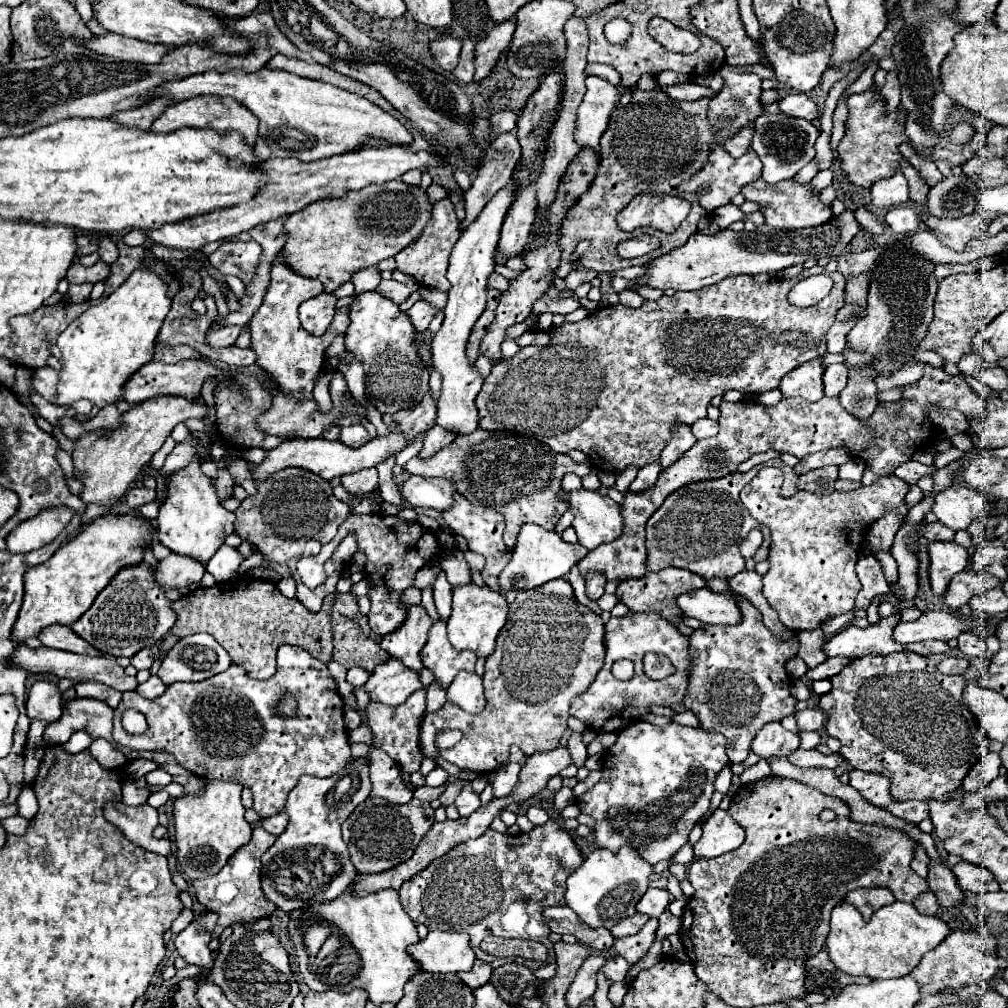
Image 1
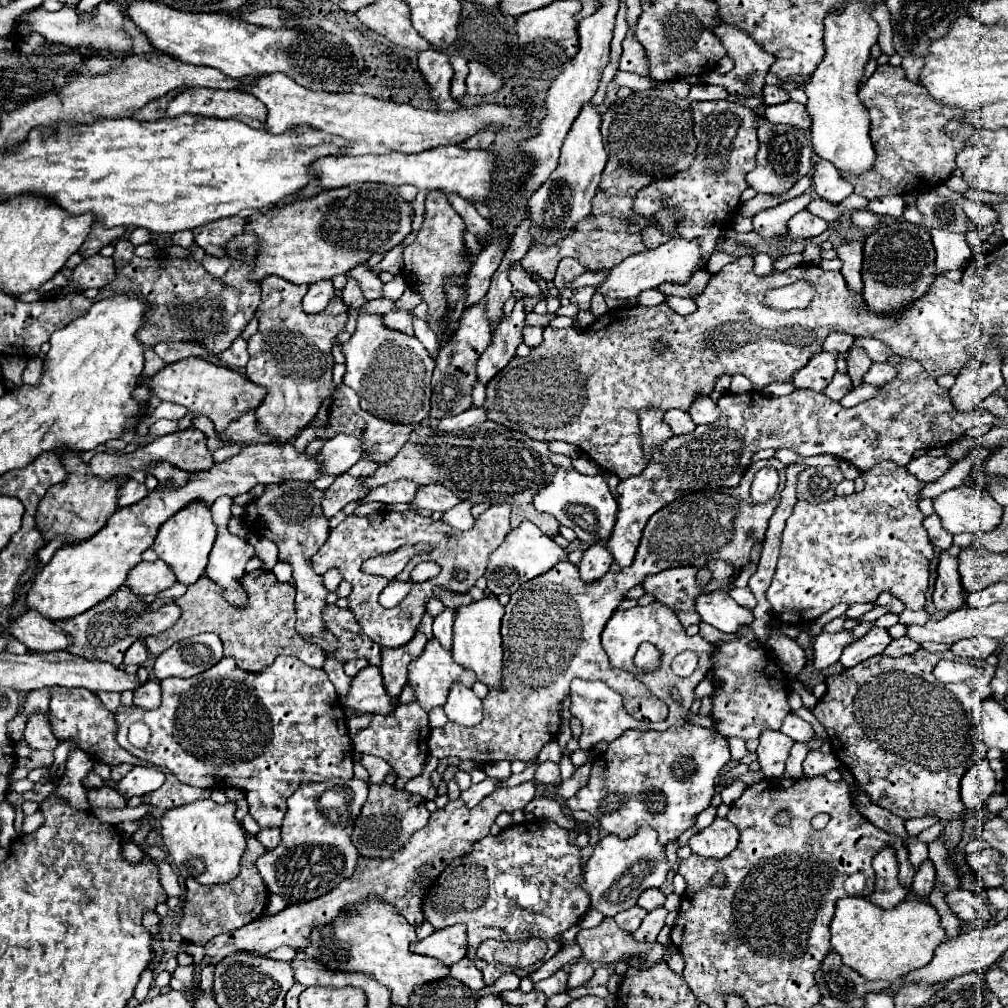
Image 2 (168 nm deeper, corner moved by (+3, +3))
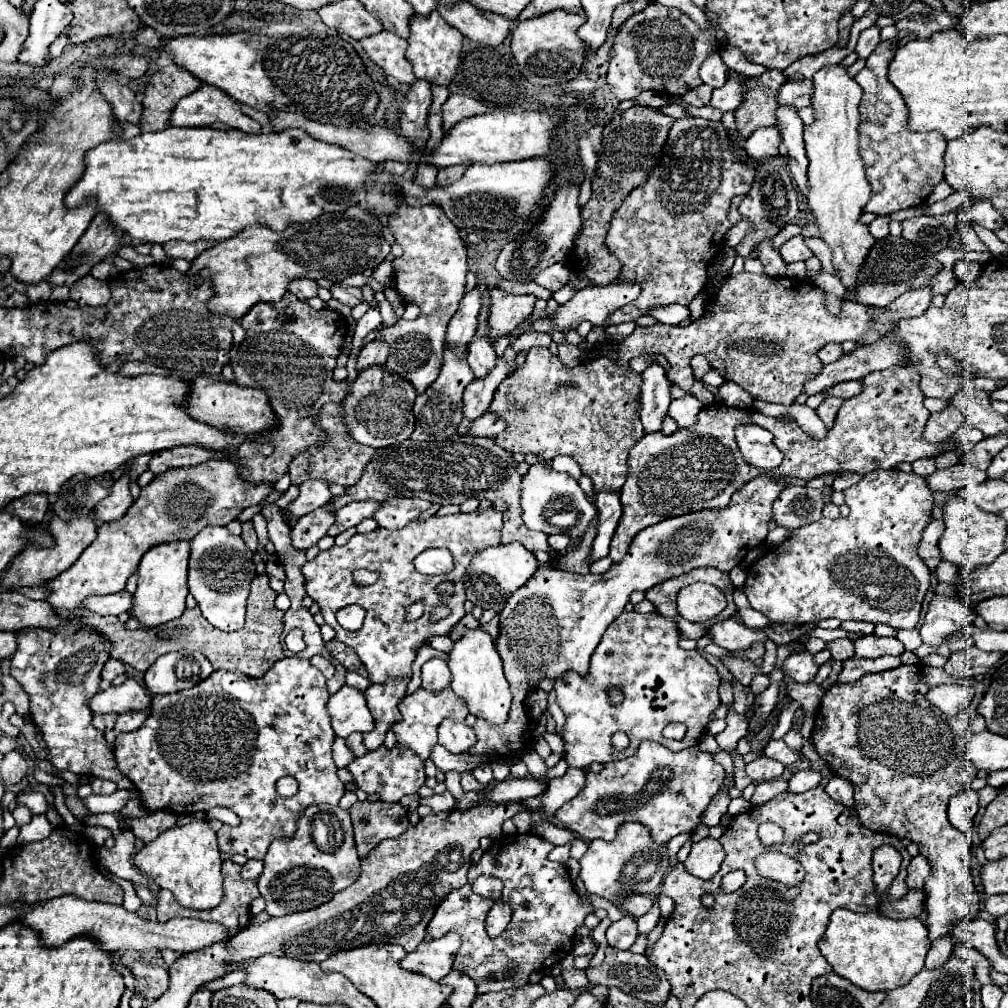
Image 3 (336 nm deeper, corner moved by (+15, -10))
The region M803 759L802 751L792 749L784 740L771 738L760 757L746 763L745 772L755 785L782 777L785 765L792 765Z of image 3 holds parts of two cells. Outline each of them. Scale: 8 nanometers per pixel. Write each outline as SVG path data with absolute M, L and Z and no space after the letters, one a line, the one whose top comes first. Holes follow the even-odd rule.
M771 738L768 745L765 746L763 754L765 757L777 760L777 762L782 762L782 764L785 765L792 765L803 759L802 751L790 748L782 739L775 740L774 738Z
M761 753L760 757L756 757L753 762L746 763L745 772L755 785L767 780L773 780L782 777L785 764L777 762L777 760L765 757Z

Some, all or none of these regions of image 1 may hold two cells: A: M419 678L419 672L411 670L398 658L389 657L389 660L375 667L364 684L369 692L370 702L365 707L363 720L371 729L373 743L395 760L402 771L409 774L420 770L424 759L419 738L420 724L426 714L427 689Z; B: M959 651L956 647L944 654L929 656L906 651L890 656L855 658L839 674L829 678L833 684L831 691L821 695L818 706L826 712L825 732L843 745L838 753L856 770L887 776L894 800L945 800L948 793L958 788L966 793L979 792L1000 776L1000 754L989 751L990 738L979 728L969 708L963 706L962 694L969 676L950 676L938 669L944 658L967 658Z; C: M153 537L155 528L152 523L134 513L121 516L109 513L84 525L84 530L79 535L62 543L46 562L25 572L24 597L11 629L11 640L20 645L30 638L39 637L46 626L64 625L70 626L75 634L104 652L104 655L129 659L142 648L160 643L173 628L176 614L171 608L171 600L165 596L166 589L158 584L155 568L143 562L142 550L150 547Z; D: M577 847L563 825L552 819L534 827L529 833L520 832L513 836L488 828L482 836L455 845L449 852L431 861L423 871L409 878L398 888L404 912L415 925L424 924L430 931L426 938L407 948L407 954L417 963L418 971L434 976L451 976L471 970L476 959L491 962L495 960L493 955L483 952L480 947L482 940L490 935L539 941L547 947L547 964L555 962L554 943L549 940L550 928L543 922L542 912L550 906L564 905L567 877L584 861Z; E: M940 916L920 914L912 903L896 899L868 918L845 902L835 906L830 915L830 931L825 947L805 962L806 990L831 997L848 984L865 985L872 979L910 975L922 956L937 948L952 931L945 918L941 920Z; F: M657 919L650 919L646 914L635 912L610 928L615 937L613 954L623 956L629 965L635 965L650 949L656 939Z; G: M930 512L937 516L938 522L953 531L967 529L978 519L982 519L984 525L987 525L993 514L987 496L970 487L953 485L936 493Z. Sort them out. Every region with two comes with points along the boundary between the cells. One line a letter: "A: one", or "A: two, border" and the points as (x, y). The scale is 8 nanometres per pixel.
A: two, border (423, 686), (396, 706), (382, 701), (370, 701)
B: two, border (988, 750), (968, 769), (961, 780), (960, 787)
C: two, border (142, 561), (130, 566), (125, 565), (121, 567), (98, 592), (90, 606), (71, 626)
D: two, border (430, 931), (433, 929), (464, 931), (469, 936), (470, 948), (476, 958)
E: two, border (825, 947), (828, 958), (837, 967), (846, 973), (865, 975), (871, 979)
F: two, border (650, 919), (635, 933), (615, 939)
G: one

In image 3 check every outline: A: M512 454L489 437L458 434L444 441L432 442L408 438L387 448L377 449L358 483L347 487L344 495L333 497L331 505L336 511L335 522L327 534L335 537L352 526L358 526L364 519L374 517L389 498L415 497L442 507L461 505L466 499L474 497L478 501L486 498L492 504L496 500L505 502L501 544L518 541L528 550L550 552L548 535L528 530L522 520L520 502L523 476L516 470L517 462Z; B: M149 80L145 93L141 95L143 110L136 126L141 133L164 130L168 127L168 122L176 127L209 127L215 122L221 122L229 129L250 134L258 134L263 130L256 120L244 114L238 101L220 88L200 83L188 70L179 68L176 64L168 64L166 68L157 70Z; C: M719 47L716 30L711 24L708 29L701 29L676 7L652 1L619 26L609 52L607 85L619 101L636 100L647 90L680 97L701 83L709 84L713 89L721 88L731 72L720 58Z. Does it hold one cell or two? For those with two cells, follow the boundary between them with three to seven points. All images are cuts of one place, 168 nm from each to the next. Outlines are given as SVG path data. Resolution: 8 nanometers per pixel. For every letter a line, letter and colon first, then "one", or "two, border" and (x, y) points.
A: two, border (382, 503), (372, 499), (363, 499), (352, 501), (336, 511)
B: two, border (201, 84), (190, 93), (184, 95), (175, 104), (169, 113), (169, 121)
C: two, border (717, 52), (714, 51), (701, 64), (698, 72), (701, 82)

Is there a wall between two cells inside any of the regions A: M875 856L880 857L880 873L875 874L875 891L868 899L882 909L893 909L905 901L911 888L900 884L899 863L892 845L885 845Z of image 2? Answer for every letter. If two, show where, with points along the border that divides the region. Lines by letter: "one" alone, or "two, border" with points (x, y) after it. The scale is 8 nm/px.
A: one

